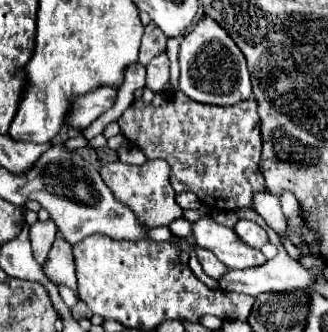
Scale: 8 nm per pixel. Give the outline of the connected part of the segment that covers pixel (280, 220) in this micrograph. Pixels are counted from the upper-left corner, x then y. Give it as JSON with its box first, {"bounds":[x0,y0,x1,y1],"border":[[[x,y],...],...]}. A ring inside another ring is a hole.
{"bounds":[254,193,288,237],"border":[[[270,193],[256,195],[254,209],[278,237],[288,237],[288,219],[282,213],[278,197],[274,197]]]}

